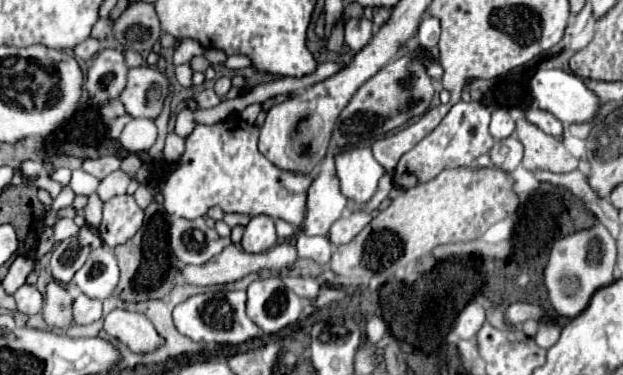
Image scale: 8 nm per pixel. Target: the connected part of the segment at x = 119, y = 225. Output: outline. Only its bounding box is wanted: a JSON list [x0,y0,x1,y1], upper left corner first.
[99,195,143,249]

